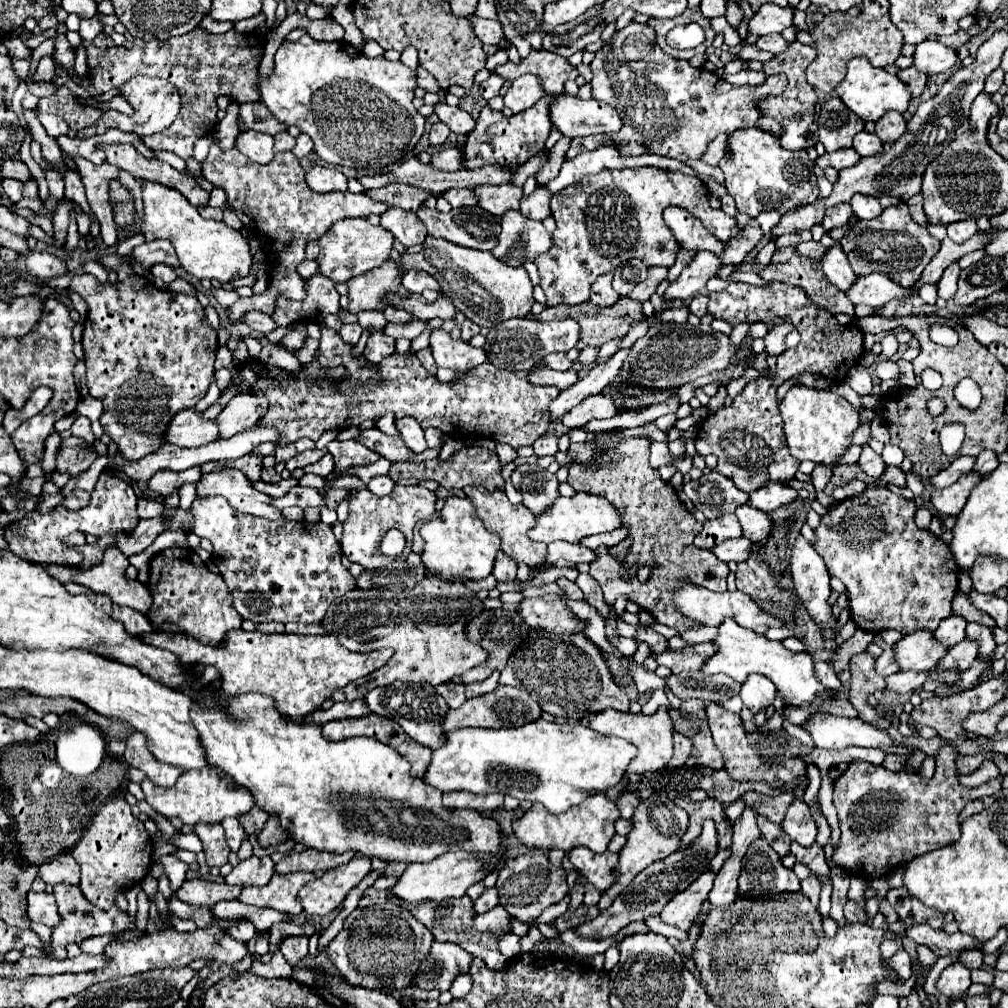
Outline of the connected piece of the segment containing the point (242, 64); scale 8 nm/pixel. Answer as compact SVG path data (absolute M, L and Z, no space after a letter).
M201 28L191 30L189 34L169 38L165 42L157 40L126 41L123 46L115 46L111 36L101 32L97 38L83 40L87 52L87 72L101 92L111 88L121 88L133 76L155 76L171 80L181 94L181 114L177 116L171 128L163 132L143 137L144 144L153 150L167 150L183 160L193 154L193 144L203 134L209 134L217 124L217 96L231 94L241 102L255 102L259 94L255 90L259 54L263 52L263 36L257 34L239 34L229 30L225 34L209 34Z

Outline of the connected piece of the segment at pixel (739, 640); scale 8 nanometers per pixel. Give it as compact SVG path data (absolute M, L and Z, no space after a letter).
M725 618L719 626L717 638L711 642L715 646L715 654L705 660L701 666L701 672L705 674L727 674L737 682L743 682L747 674L757 672L767 676L781 694L785 694L785 706L801 706L803 702L809 704L815 700L815 694L821 694L823 698L835 696L835 690L827 690L819 684L819 680L813 676L813 660L807 652L791 652L781 642L771 642L765 636L755 634L753 630L741 628L737 622Z

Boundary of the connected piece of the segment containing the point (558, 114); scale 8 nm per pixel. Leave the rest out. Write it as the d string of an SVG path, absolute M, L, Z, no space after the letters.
M553 94L551 98L551 106L549 106L549 118L553 118L553 126L559 128L565 136L575 138L575 136L591 136L591 134L599 134L599 132L617 132L621 130L621 118L619 114L605 102L597 102L597 100L581 100L577 96L571 94Z

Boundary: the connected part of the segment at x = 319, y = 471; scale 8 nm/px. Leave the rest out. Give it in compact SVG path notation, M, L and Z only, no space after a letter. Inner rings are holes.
M327 453L321 460L315 464L306 466L303 470L306 474L313 473L319 476L327 476L334 469L334 460L330 453Z

